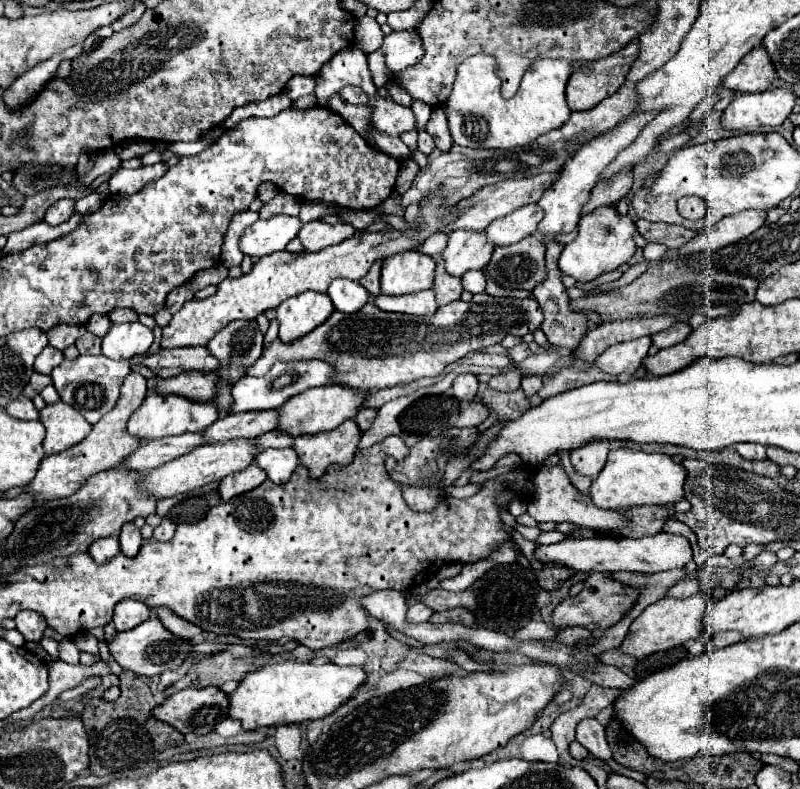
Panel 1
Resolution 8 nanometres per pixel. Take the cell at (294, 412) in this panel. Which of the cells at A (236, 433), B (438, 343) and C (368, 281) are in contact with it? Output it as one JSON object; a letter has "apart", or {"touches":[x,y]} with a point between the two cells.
{"A":{"touches":[277,419]},"B":{"touches":[352,388]},"C":"apart"}

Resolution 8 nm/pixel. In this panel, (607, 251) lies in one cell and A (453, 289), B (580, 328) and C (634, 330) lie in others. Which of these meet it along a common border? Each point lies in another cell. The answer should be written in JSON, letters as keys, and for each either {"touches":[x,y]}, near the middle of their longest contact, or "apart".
{"A":"apart","B":{"touches":[558,260]},"C":"apart"}

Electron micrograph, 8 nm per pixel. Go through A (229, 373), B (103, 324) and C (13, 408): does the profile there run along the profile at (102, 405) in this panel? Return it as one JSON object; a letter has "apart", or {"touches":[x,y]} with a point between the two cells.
{"A":"apart","B":"apart","C":"apart"}

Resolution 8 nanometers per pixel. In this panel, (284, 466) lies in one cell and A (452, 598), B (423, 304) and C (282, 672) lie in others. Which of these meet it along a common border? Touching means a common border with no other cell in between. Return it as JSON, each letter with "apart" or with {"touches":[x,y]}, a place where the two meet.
{"A":"apart","B":"apart","C":"apart"}

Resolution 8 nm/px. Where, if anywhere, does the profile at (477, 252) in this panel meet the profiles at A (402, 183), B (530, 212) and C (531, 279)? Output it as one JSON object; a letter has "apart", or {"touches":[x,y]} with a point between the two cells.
{"A":"apart","B":{"touches":[486,240]},"C":{"touches":[489,258]}}

